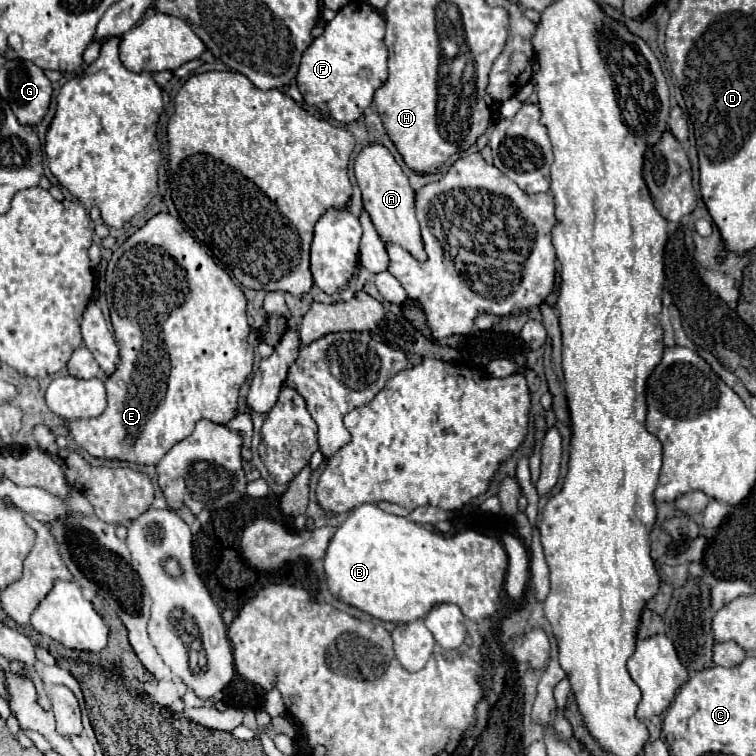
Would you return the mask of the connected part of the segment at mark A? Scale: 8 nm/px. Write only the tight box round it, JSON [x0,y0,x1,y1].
[354,142,426,260]

